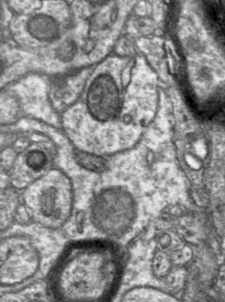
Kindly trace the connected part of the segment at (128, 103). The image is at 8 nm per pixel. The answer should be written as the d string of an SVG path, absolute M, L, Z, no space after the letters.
M114 53L93 67L78 100L60 114L62 131L76 150L99 157L133 148L158 109L161 83L141 53L121 57Z

